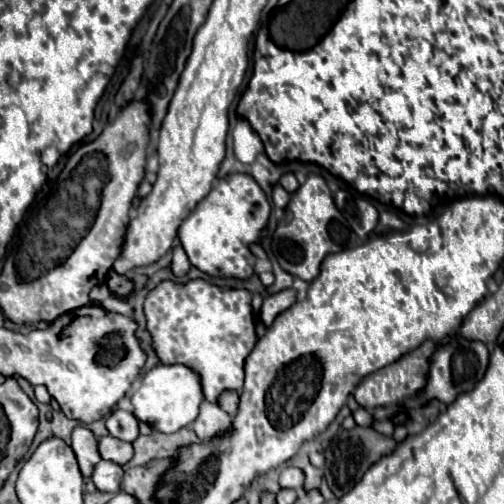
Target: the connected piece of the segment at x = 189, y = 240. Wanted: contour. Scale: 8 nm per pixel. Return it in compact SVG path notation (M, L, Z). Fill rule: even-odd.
M232 173L216 179L212 191L180 225L180 245L184 247L190 263L202 273L222 279L250 279L256 273L254 265L258 261L250 251L250 245L260 243L266 235L270 209L266 193L250 175Z

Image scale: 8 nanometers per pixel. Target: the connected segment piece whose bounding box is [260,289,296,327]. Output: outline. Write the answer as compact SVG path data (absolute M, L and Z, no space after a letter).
M286 289L286 291L280 291L276 295L266 295L262 309L260 309L260 317L262 317L264 327L270 327L272 321L276 319L276 315L280 315L288 307L292 307L292 303L296 303L296 291L294 289Z

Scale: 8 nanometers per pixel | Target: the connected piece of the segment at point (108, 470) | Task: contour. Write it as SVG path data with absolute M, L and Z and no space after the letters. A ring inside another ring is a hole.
M100 461L94 467L92 481L100 491L118 491L120 483L122 483L122 475L124 475L124 471L120 465L116 465L112 461Z

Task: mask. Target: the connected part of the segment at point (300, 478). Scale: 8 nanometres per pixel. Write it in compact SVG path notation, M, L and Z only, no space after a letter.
M286 465L280 469L280 487L290 487L290 489L298 489L302 487L304 483L304 475L298 467L292 467L292 465Z

